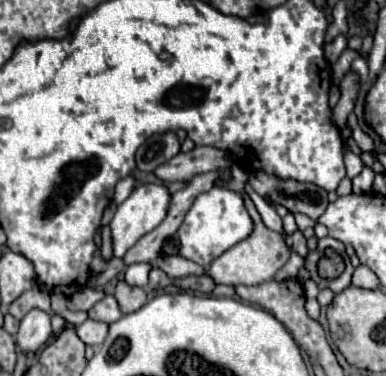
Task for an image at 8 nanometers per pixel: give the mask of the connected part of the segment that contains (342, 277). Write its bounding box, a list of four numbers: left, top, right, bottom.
[327,252,353,294]

